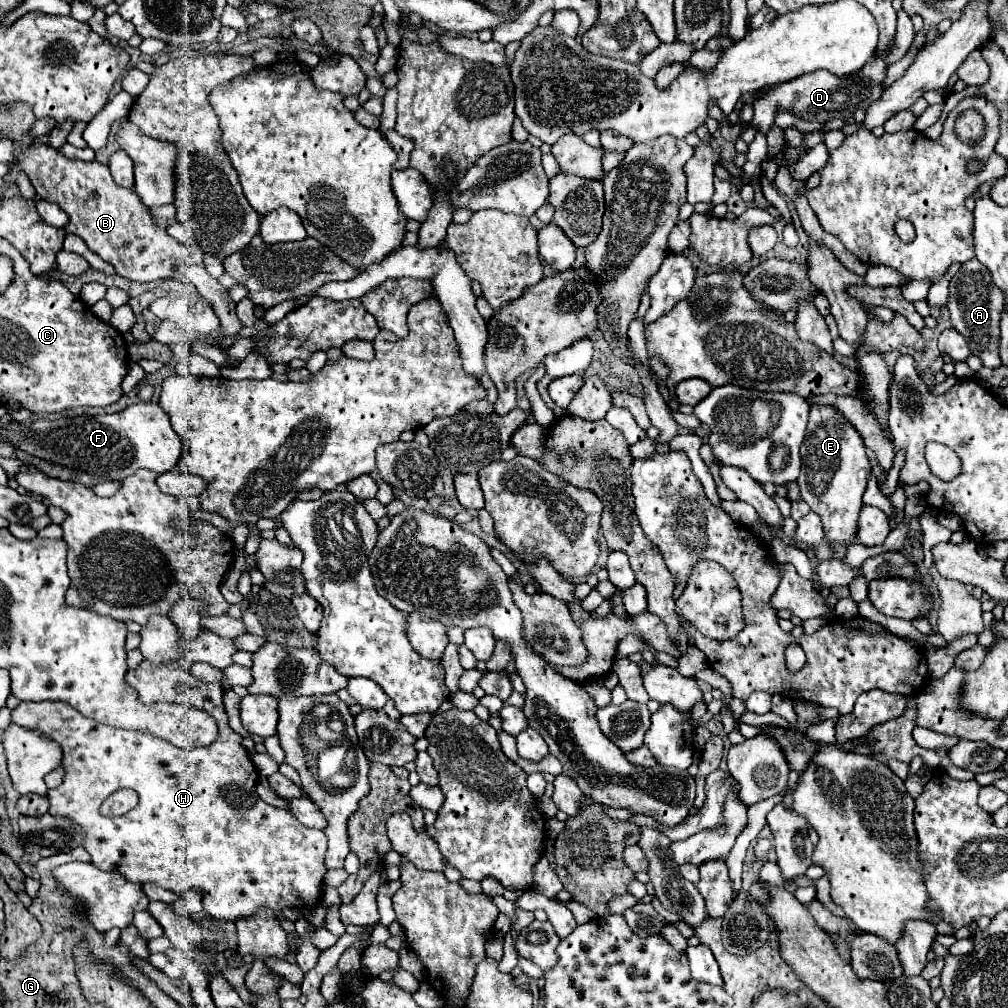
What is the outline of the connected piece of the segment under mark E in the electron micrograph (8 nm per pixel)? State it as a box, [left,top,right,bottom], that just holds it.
[798,407,870,545]

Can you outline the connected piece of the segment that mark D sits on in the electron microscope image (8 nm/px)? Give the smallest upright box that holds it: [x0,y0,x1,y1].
[710,53,886,143]

